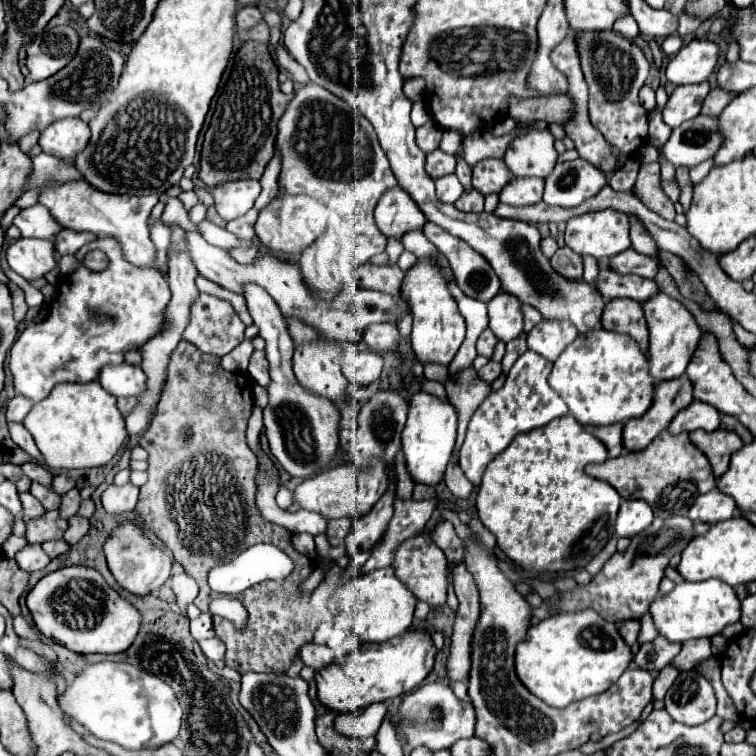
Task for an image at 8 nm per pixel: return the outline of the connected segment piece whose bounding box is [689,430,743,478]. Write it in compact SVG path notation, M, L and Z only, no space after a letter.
M693 430L689 438L693 438L691 442L699 446L699 450L709 458L715 478L727 472L731 454L743 446L743 440L733 430L715 430L715 432Z

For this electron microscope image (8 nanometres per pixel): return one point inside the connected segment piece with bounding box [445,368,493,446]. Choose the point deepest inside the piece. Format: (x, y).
(471, 390)

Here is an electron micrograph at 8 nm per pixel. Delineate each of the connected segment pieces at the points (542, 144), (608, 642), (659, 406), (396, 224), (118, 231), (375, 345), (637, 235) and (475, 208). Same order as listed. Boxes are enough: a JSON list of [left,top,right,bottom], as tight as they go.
[[503,130,557,178],[515,610,631,708],[623,378,693,450],[375,186,425,240],[39,180,161,270],[363,324,399,352],[627,214,658,259],[455,188,483,212]]

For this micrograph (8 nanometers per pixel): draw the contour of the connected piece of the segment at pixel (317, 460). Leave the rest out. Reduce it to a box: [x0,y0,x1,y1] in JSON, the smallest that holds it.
[243,284,339,478]

